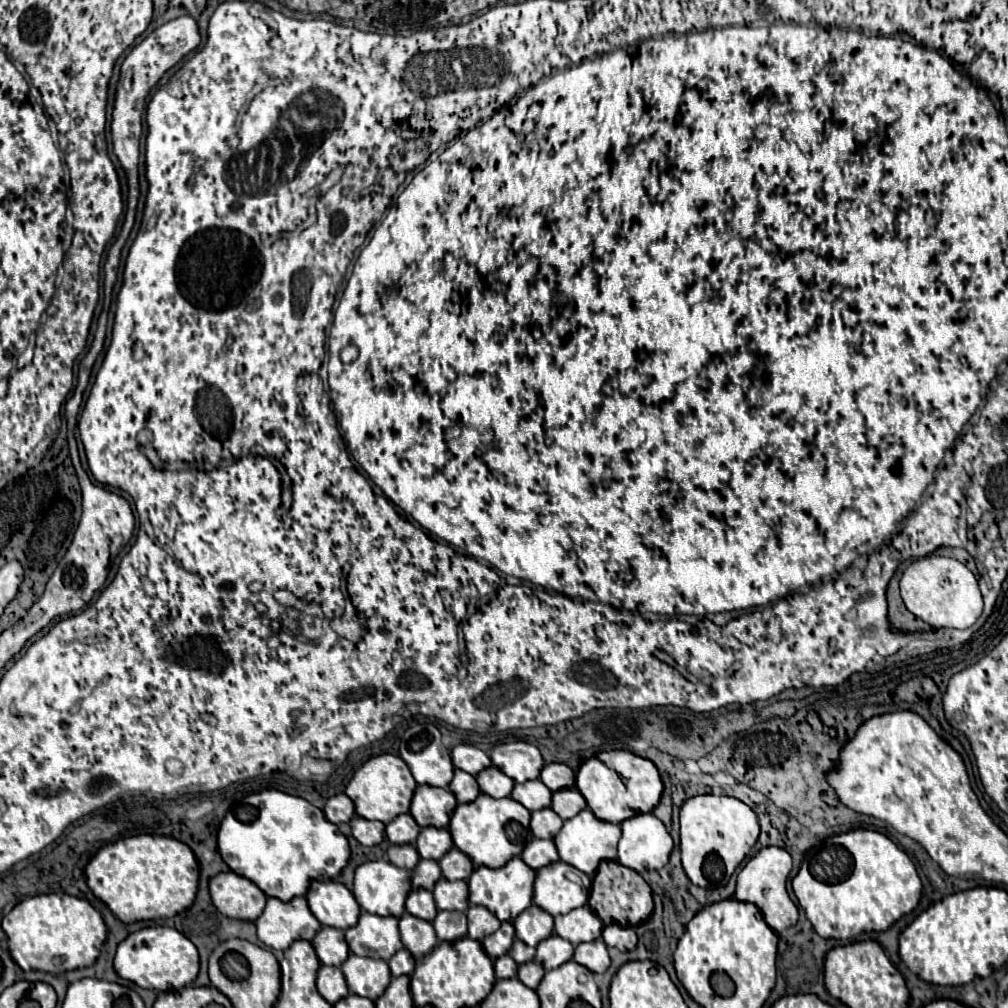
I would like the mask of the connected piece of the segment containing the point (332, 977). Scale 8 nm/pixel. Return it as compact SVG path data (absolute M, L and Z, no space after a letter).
M321 965L319 971L317 971L317 991L331 1005L337 1003L339 999L347 997L349 991L347 991L347 983L345 983L345 977L343 977L341 969L339 967L329 967L329 965Z

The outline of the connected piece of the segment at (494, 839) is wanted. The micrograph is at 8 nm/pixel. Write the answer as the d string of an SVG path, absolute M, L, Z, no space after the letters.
M479 793L475 801L455 807L449 823L449 833L453 837L455 847L465 855L469 855L475 865L497 869L497 867L503 867L509 859L519 857L523 847L527 845L529 811L521 803L513 801L511 797L493 799L485 793Z

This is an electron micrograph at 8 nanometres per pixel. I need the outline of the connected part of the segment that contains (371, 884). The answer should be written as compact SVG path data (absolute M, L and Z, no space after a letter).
M367 861L355 869L353 895L361 909L401 917L411 891L411 873L387 861Z

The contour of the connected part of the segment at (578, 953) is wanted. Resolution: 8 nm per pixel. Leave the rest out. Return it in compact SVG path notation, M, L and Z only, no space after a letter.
M603 939L579 943L575 947L573 959L593 973L605 973L609 967L609 953L607 953L607 945L603 943Z

